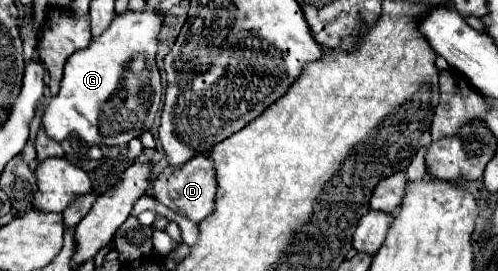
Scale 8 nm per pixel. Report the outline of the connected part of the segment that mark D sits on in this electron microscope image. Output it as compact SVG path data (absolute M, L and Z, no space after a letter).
M208 154L194 156L188 164L180 168L166 168L156 180L154 180L154 198L178 212L180 216L186 216L194 224L204 220L214 210L214 198L216 198L216 170Z

